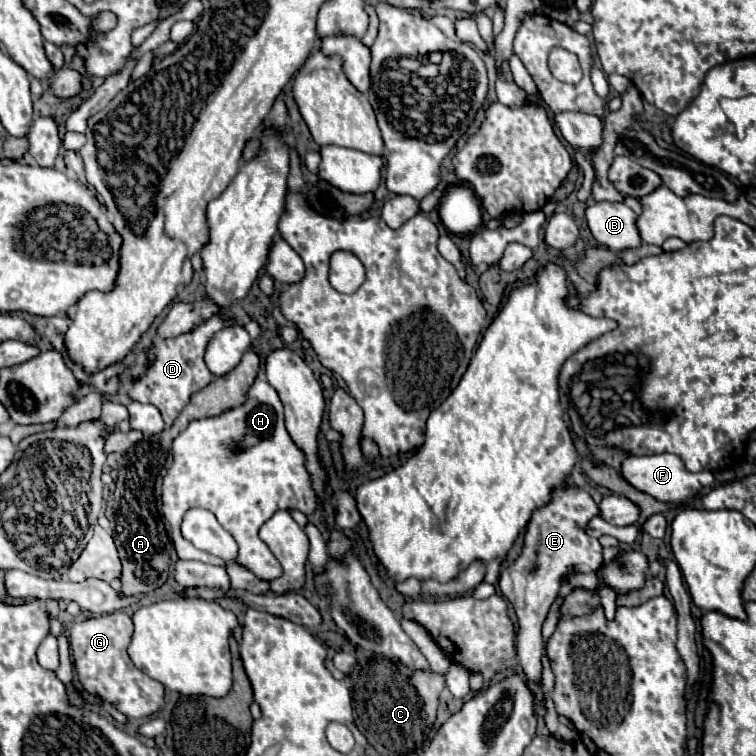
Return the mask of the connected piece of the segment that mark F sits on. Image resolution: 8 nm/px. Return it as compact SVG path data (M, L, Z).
M662 453L662 455L650 455L650 457L628 457L622 463L622 477L634 485L636 489L652 495L658 501L666 501L666 503L680 503L692 495L696 495L702 487L708 487L714 483L714 477L710 471L700 471L700 473L690 473L682 459L678 459L676 455L670 453Z

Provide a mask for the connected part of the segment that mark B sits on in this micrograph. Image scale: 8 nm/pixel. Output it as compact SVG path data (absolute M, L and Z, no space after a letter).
M592 203L586 221L594 239L610 251L626 251L642 245L636 213L624 203Z

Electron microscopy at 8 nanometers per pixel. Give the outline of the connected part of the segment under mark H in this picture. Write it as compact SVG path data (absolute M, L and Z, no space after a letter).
M256 379L254 385L248 391L248 401L236 409L230 409L218 417L204 417L190 421L190 425L174 439L172 443L172 467L162 479L162 515L172 527L172 541L174 549L180 559L198 559L202 563L220 565L226 563L220 557L212 557L206 551L194 549L194 545L180 535L180 523L182 515L192 507L208 509L216 515L218 523L230 531L230 535L238 543L238 555L236 563L252 571L262 581L272 581L282 575L282 567L276 561L276 557L270 553L266 543L258 537L258 529L280 509L290 511L298 509L306 517L310 517L316 509L316 495L310 487L306 467L304 467L304 455L298 451L294 441L290 439L286 427L284 427L284 409L280 403L278 393L268 385L264 379Z

